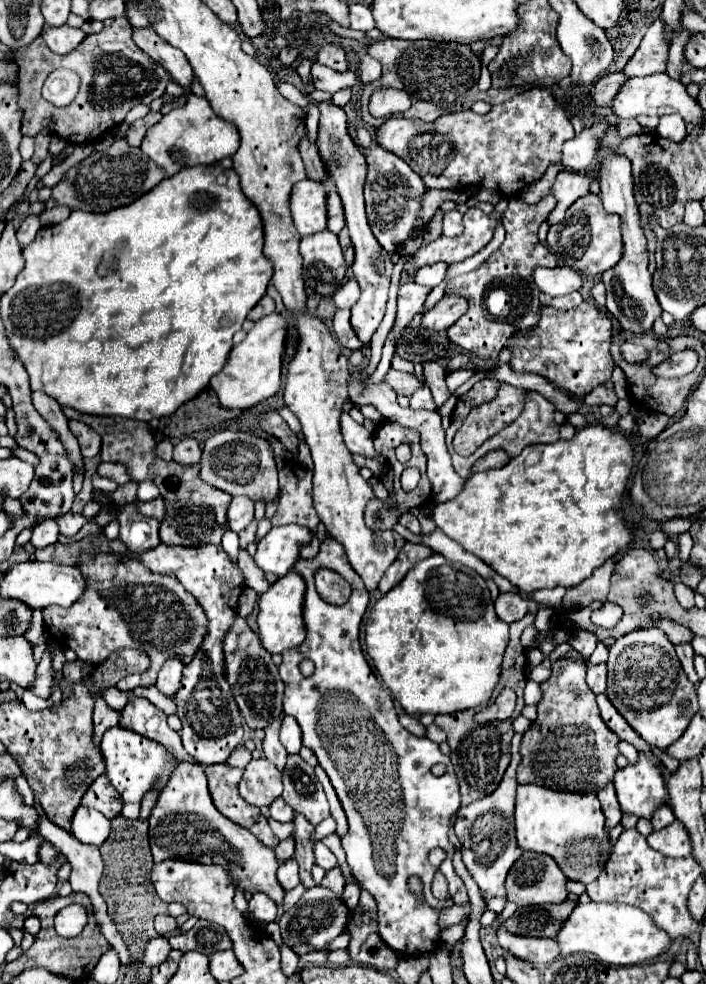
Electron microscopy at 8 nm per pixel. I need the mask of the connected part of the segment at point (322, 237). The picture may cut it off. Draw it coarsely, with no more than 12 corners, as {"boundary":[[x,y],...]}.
{"boundary":[[338,237],[300,239],[304,281],[332,295],[346,279]]}

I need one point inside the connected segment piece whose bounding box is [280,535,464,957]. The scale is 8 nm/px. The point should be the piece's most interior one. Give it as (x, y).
(397, 811)

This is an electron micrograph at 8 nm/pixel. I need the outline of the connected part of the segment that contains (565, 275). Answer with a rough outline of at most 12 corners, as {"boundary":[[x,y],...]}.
{"boundary":[[536,267],[532,279],[540,293],[562,297],[582,287],[570,267]]}

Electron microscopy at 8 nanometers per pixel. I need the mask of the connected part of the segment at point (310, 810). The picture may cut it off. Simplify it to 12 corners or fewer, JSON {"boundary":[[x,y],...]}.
{"boundary":[[288,755],[282,799],[312,825],[330,817],[328,799],[300,755]]}

